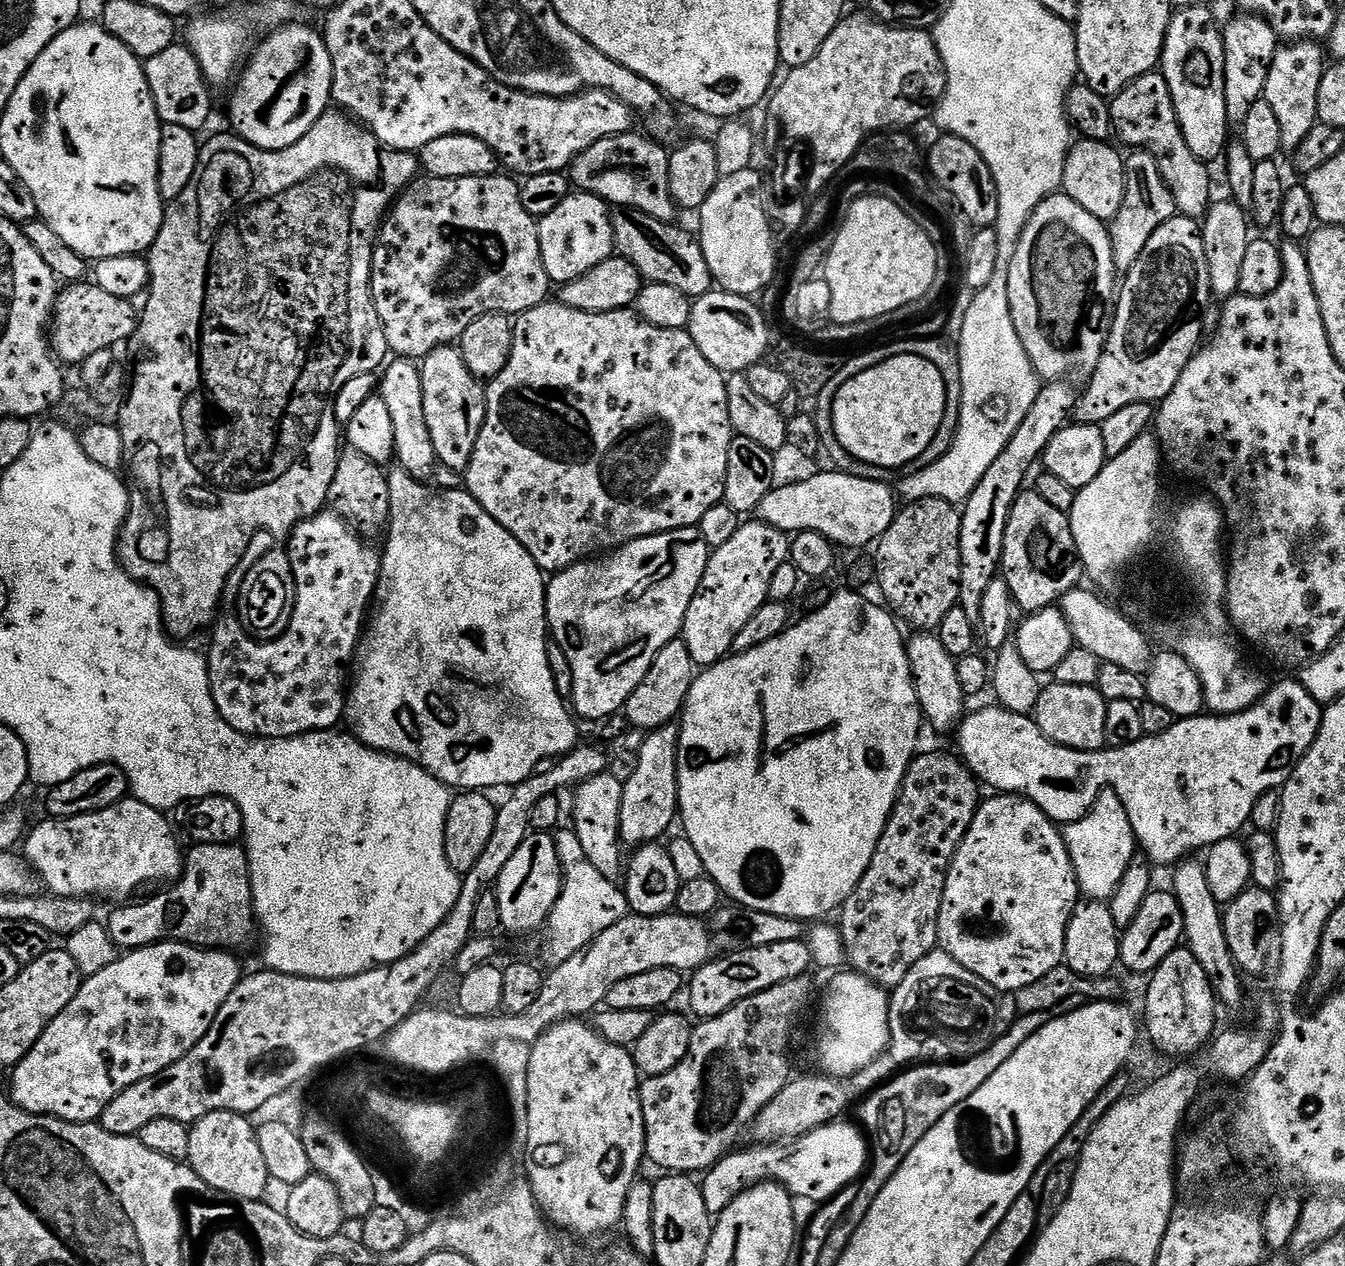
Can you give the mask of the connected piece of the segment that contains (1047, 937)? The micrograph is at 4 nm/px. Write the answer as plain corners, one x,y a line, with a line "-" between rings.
992,794
987,800
988,797
977,807
976,817
948,869
952,871
952,880
1040,880
1040,972
1050,974
1050,970
1064,964
1066,930
1072,911
1082,899
1072,859
1061,829
1034,801
1020,794

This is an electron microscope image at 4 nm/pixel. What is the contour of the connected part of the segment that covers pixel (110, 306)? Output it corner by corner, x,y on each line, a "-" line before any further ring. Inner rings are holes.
76,282
59,293
50,334
53,353
65,365
80,366
98,351
115,349
116,344
131,341
138,325
138,312
133,301
114,298
94,282

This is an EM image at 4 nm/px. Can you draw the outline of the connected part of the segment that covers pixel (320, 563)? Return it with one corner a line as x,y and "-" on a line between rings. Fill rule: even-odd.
325,510
304,520
287,537
286,558
292,563
292,573
296,579
296,609
292,611
292,619
283,631
272,638
277,640
269,644
251,640
248,637
249,629
235,615
225,620
217,619
211,629
212,649
206,652
206,659
214,702
221,718
244,736
265,740
303,736
305,732
335,729
339,725
336,723
345,719
350,669
376,594
376,584
380,580
382,556
344,518
343,515

